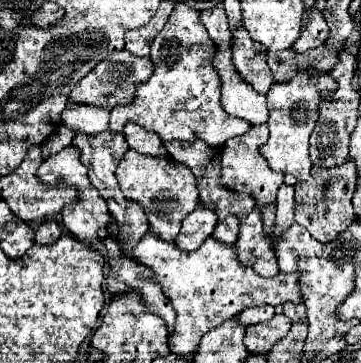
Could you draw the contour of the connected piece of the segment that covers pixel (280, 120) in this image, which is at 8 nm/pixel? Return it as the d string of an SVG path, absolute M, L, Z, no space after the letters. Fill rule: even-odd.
M300 71L288 83L274 83L268 91L268 127L270 139L260 147L260 155L268 161L272 171L292 173L298 181L306 181L310 177L312 163L308 159L308 137L318 121L318 103L322 97L332 93L336 83L328 75L316 75L310 71Z

